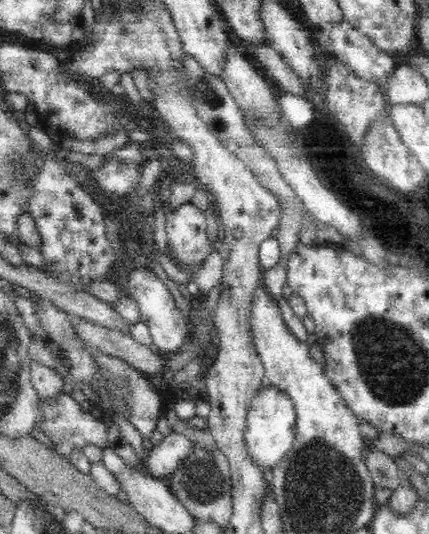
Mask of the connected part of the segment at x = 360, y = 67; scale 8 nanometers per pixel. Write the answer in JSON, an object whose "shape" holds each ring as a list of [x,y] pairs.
{"shape":[[[344,19],[329,22],[329,32],[333,56],[346,65],[350,71],[353,71],[356,76],[371,80],[379,85],[382,80],[385,80],[386,74],[395,66],[389,53],[380,50],[366,34]]]}

